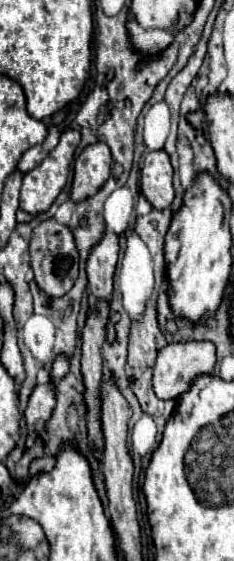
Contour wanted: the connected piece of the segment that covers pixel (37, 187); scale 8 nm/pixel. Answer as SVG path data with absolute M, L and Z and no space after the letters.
M66 129L60 135L56 149L52 149L38 167L34 167L24 175L20 191L20 209L32 215L48 211L48 207L68 181L70 163L78 143L80 133L74 129Z

